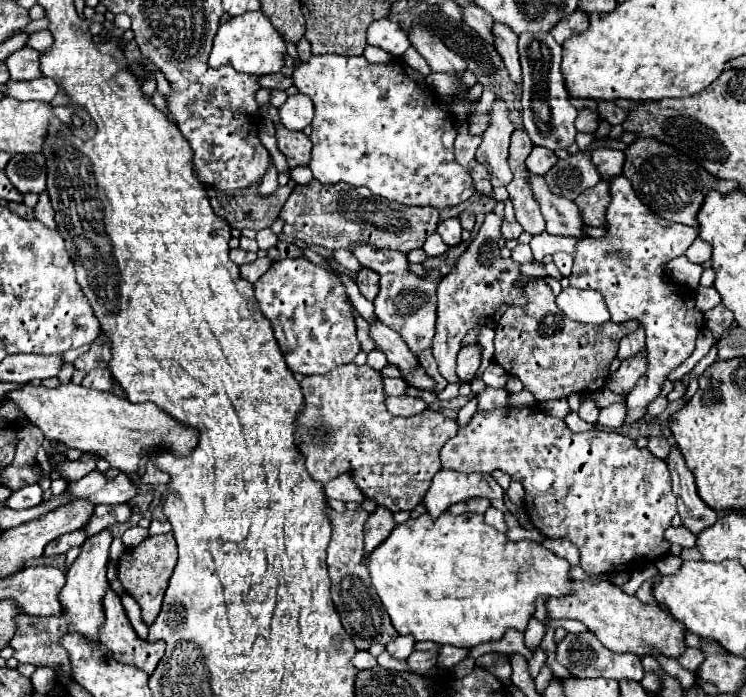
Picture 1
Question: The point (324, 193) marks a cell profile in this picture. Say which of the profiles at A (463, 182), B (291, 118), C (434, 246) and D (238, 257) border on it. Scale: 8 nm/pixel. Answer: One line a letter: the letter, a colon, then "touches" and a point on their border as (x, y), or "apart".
A: touches (375, 194)
B: apart
C: touches (426, 238)
D: apart

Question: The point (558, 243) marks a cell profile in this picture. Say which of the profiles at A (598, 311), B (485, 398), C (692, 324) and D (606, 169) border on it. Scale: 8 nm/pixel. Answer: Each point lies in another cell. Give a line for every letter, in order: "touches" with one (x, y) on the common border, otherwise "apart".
A: apart
B: apart
C: touches (574, 247)
D: apart

